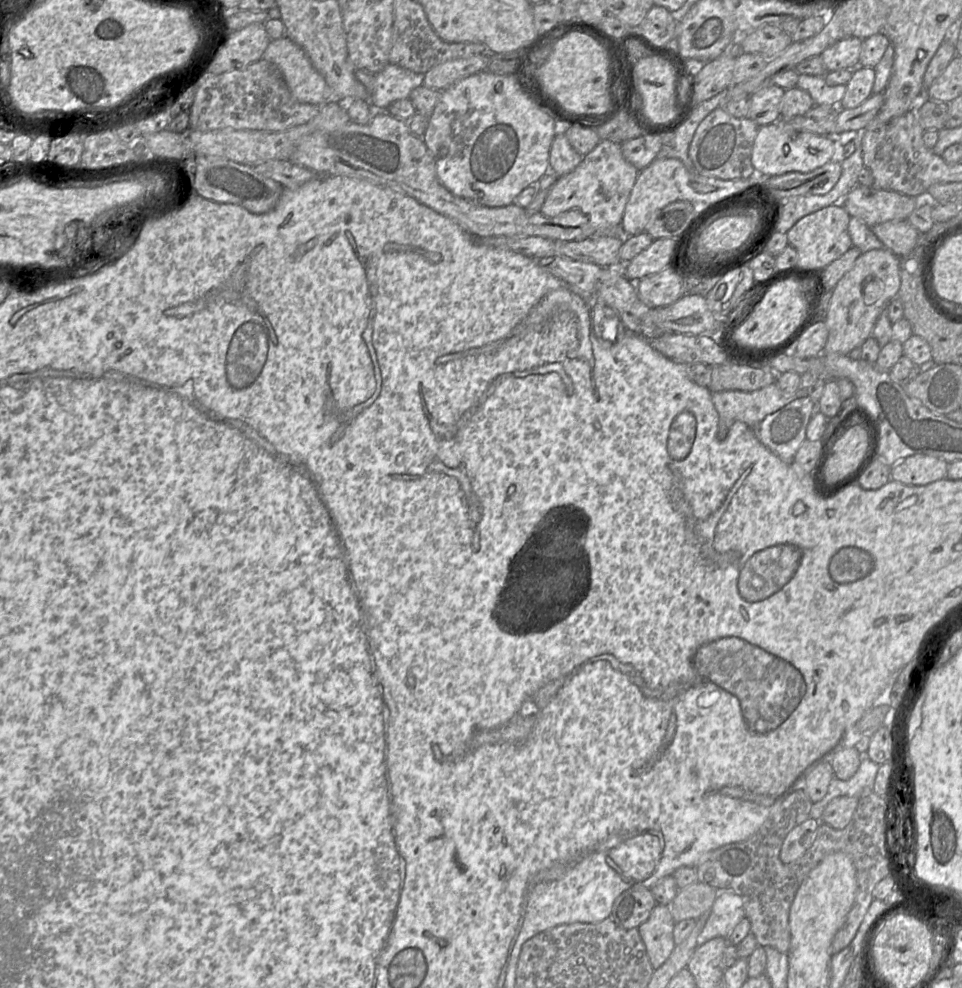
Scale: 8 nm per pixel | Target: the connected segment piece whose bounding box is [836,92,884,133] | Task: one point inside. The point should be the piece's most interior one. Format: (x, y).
(858, 118)

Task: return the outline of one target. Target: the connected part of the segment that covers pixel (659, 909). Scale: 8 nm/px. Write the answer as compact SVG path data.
M657 903L649 918L638 927L654 970L667 960L676 946L673 940L674 925L670 906Z

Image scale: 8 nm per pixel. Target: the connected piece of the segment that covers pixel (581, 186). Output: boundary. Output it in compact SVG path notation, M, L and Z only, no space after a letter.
M600 140L572 172L557 178L540 213L552 218L578 209L598 229L595 235L621 235L621 220L638 174L639 171L623 157L621 144Z

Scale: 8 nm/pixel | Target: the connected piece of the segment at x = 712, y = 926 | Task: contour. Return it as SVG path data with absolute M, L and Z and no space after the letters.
M718 890L718 896L708 912L705 926L697 937L697 946L716 937L728 938L744 917L741 897L733 890Z

